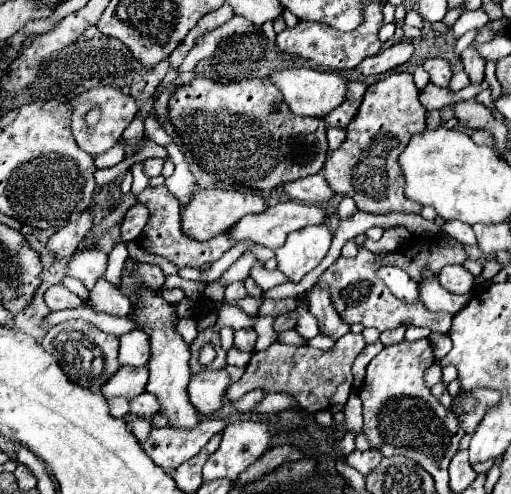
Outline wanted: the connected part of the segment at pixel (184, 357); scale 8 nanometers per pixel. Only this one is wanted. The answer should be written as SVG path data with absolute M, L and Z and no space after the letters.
M140 291L138 309L130 317L138 325L142 325L142 329L150 337L152 355L148 361L150 379L148 379L146 391L158 399L160 415L164 415L168 419L168 427L172 427L172 429L194 429L200 423L200 413L196 411L196 407L188 399L186 387L190 383L190 369L188 369L190 351L188 351L188 343L172 329L176 315L172 313L170 305L162 297L158 297L154 291Z

